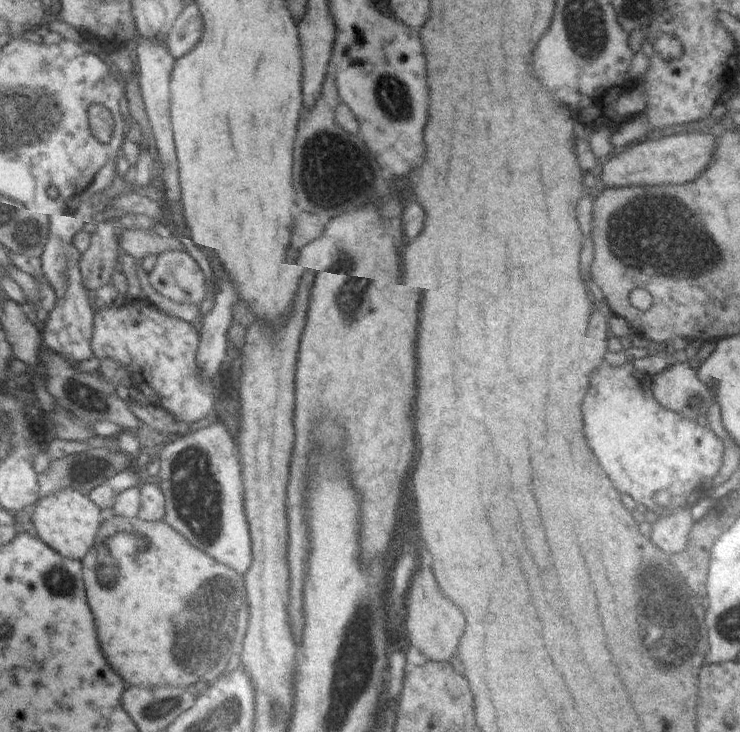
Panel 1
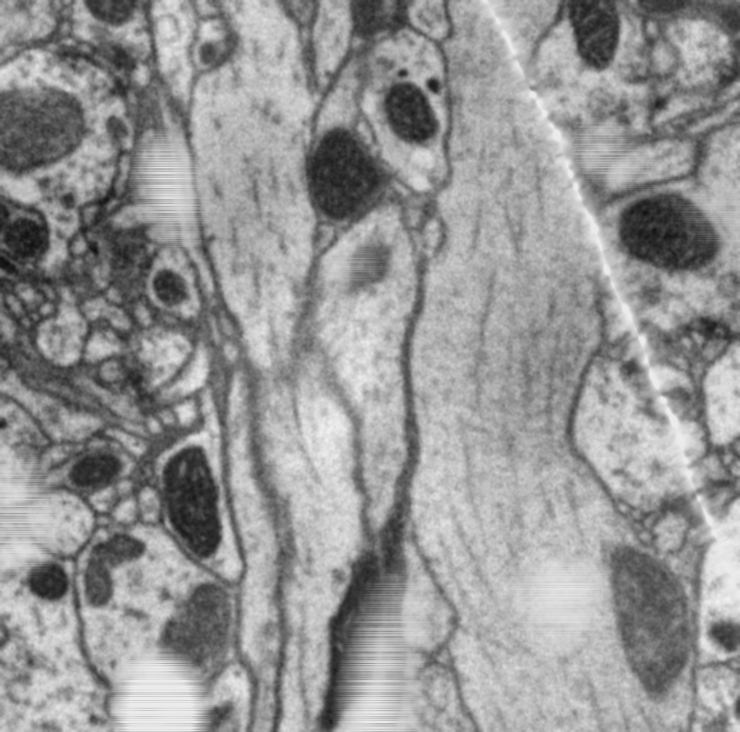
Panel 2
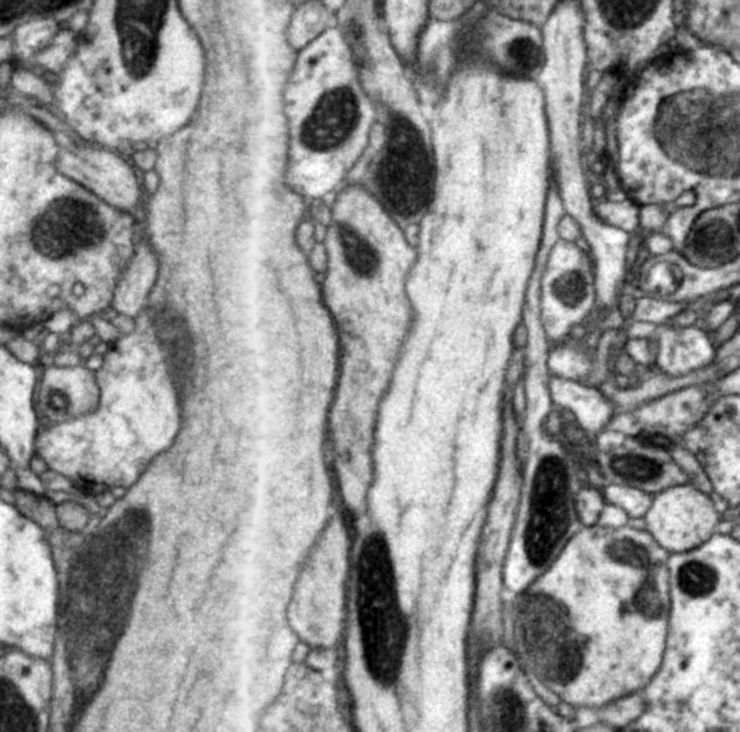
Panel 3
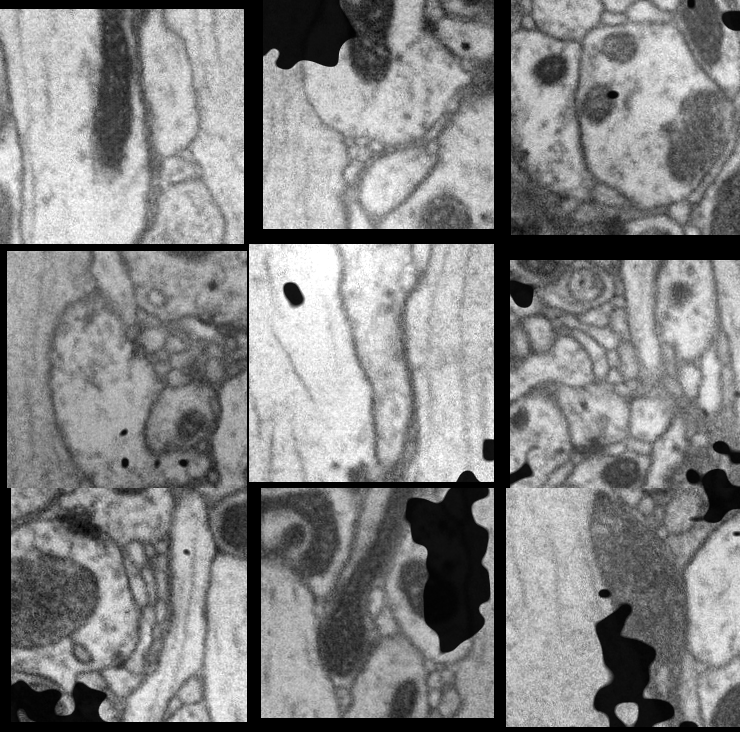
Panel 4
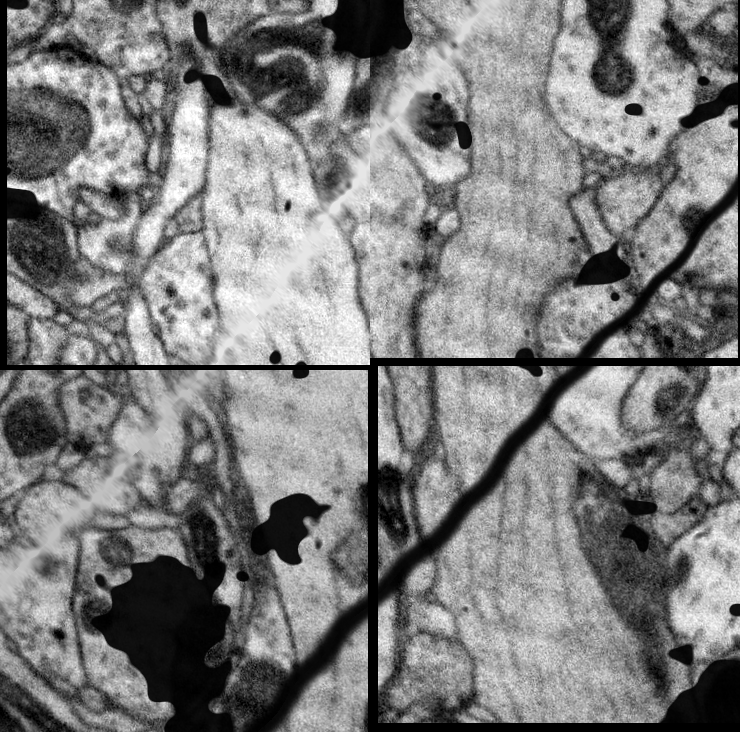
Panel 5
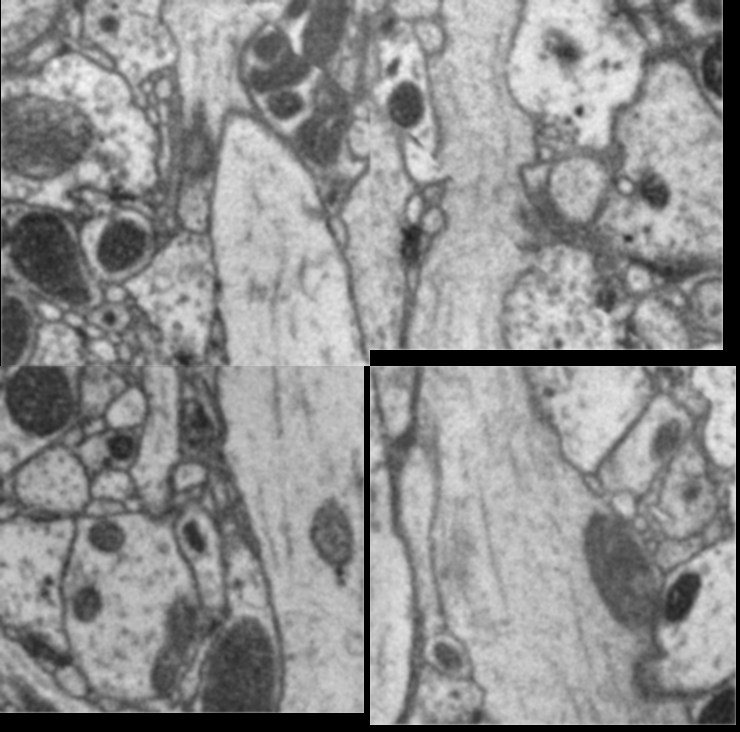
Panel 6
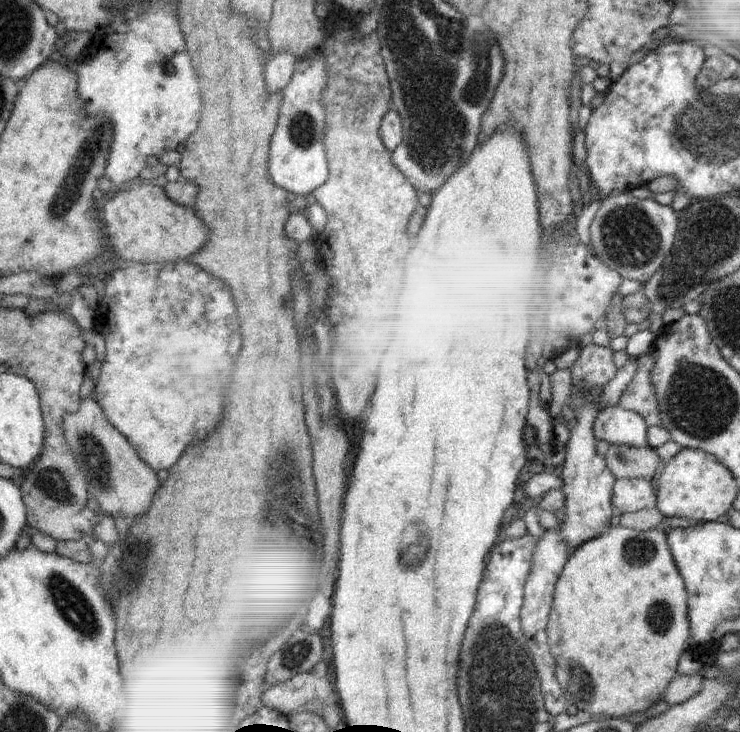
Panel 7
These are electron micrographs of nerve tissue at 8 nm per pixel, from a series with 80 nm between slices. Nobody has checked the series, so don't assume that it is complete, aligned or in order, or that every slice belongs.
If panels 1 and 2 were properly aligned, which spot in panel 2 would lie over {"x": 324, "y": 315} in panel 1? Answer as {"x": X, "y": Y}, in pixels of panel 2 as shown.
{"x": 316, "y": 320}

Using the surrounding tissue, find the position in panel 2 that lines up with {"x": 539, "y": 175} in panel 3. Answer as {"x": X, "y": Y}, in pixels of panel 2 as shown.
{"x": 203, "y": 174}

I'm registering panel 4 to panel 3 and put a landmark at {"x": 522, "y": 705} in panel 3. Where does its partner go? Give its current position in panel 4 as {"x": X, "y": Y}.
{"x": 728, "y": 198}

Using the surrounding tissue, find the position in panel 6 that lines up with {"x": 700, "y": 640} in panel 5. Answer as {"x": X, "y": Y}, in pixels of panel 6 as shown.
{"x": 701, "y": 661}

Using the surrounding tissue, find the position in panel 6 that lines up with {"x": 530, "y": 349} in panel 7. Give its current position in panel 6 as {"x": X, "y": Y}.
{"x": 220, "y": 358}

